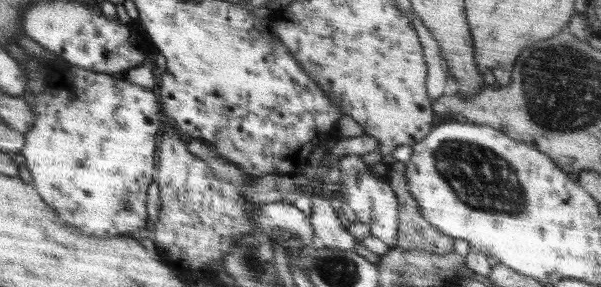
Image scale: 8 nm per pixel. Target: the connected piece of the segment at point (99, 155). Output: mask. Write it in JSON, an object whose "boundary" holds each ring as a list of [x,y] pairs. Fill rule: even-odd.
{"boundary":[[[26,51],[32,61],[25,64],[19,62],[18,65],[24,69],[24,73],[28,75],[28,86],[26,86],[26,92],[20,94],[20,97],[26,99],[28,105],[32,107],[34,111],[34,126],[30,134],[26,136],[26,142],[22,146],[19,154],[24,157],[26,166],[33,178],[34,186],[40,186],[40,194],[44,194],[44,198],[48,198],[48,202],[52,202],[52,206],[56,206],[56,210],[60,210],[60,214],[64,214],[64,218],[68,218],[68,222],[72,222],[72,226],[80,226],[80,230],[84,230],[84,234],[100,234],[100,238],[106,238],[106,236],[118,236],[118,234],[132,234],[138,232],[144,228],[146,224],[146,190],[148,186],[151,186],[155,182],[155,168],[157,167],[157,146],[160,140],[160,134],[164,128],[164,115],[160,108],[160,103],[154,94],[148,88],[138,86],[138,84],[130,84],[122,79],[119,75],[111,75],[100,72],[92,72],[78,66],[76,64],[68,63],[64,58],[44,60],[40,56],[34,56],[30,52]],[[60,68],[71,68],[68,73],[68,88],[66,90],[55,90],[54,88],[48,88],[50,80],[60,80]]]}

